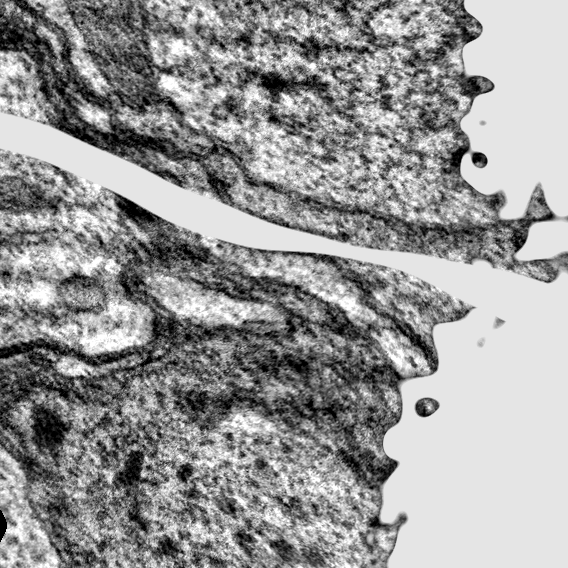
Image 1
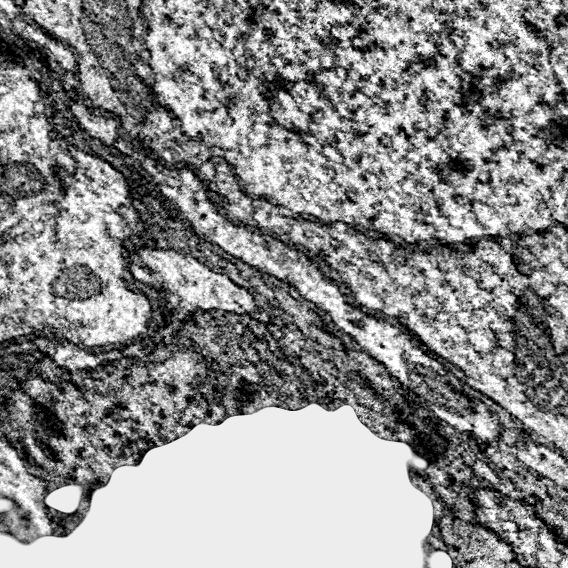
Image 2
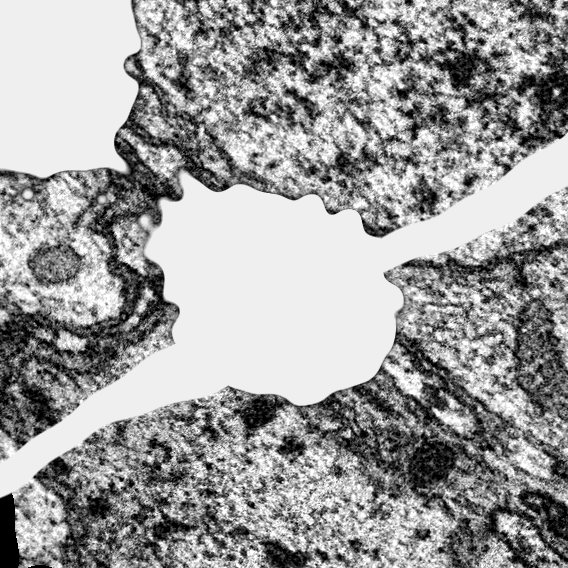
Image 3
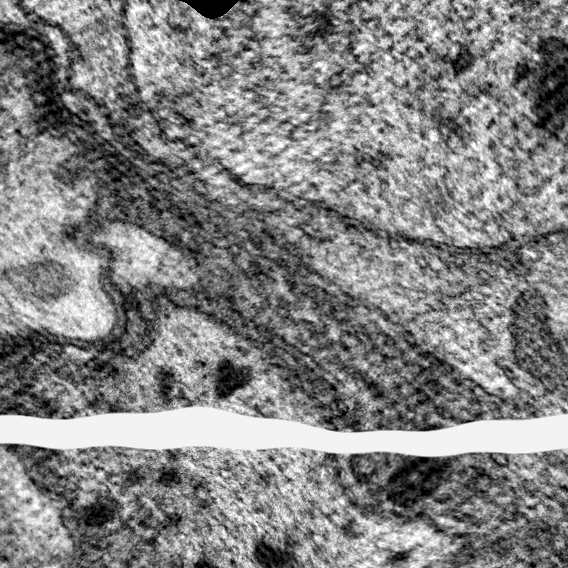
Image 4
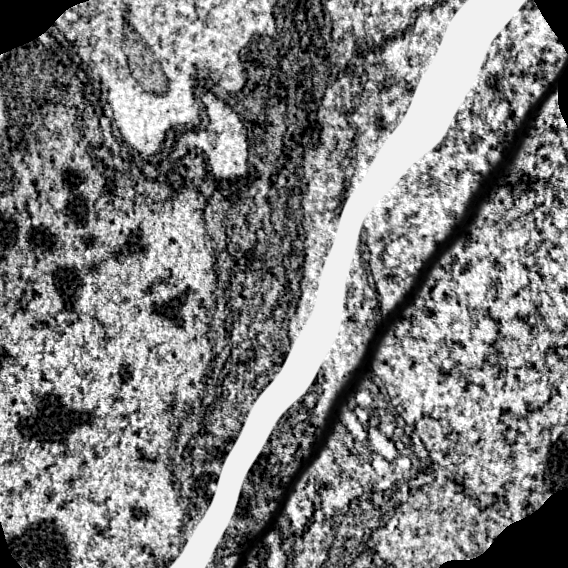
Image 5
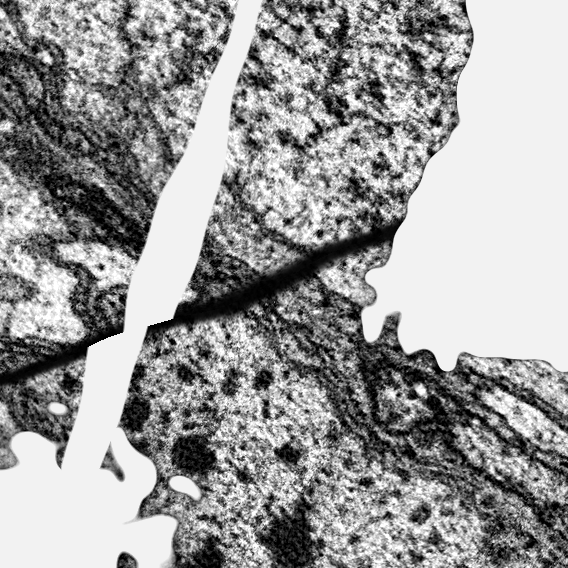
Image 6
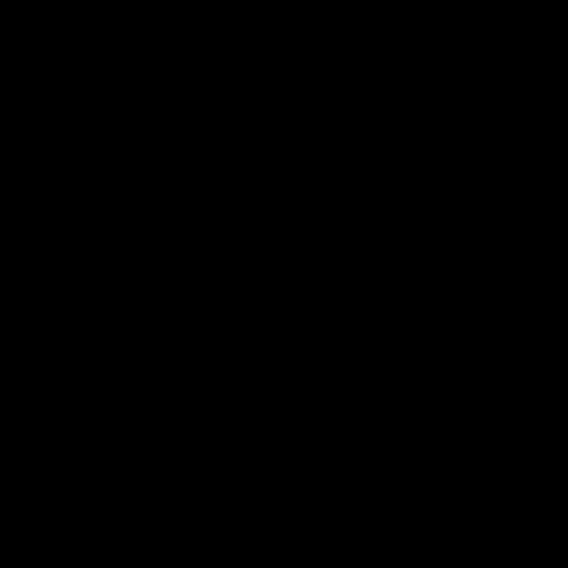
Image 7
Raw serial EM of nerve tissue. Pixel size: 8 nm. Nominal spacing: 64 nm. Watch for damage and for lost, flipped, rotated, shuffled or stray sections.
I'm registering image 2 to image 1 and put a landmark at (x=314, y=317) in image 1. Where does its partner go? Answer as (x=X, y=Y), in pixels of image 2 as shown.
(x=303, y=316)

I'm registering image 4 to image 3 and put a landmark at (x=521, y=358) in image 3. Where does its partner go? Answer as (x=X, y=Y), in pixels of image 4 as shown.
(x=520, y=340)

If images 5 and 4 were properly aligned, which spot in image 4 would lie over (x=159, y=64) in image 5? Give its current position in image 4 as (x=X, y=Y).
(x=32, y=264)

